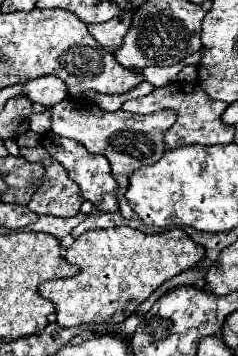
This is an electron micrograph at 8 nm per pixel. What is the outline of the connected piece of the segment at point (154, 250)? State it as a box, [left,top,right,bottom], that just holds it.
[39,227,205,327]

